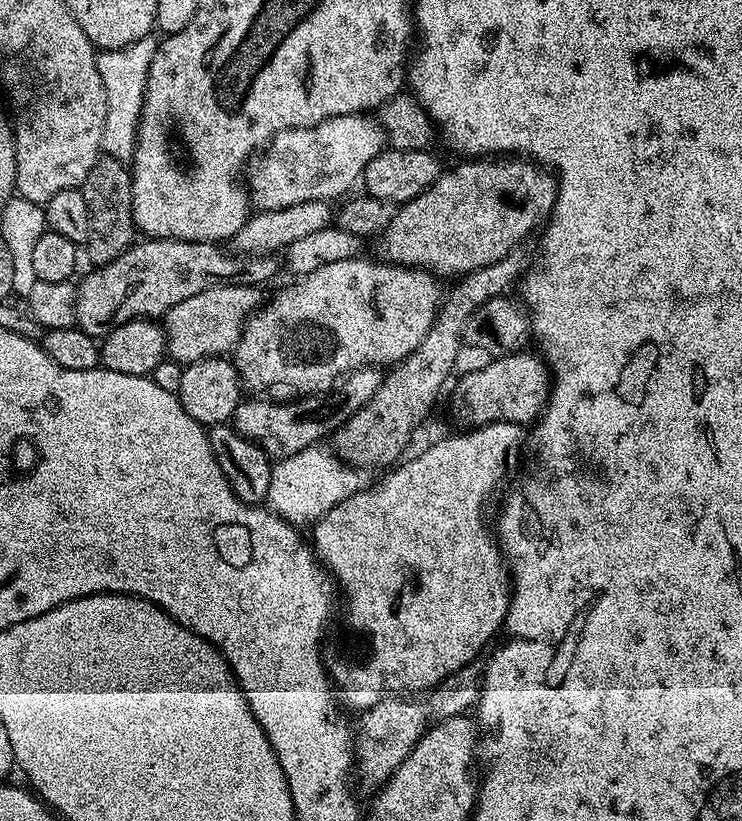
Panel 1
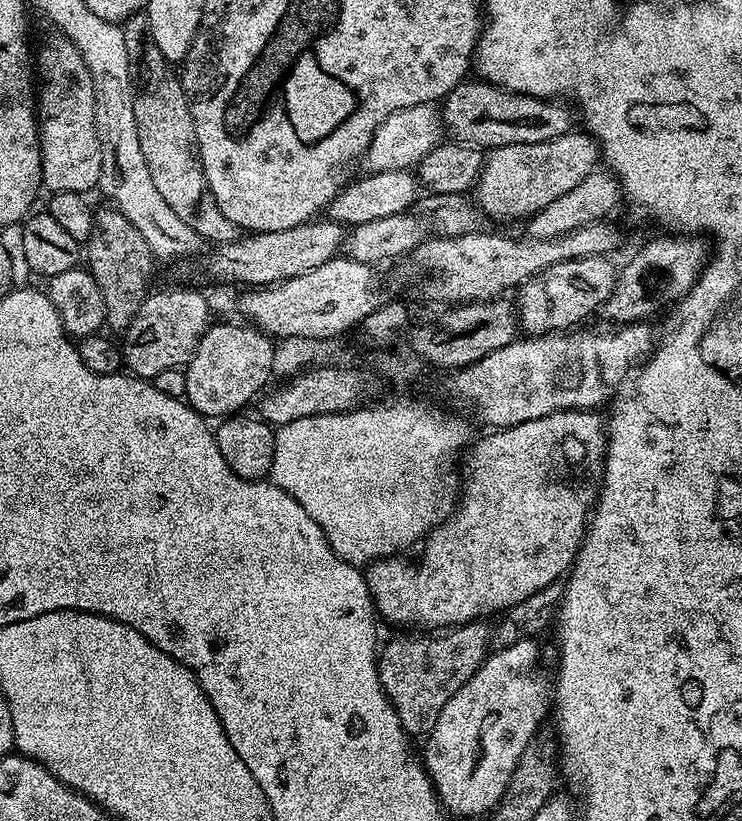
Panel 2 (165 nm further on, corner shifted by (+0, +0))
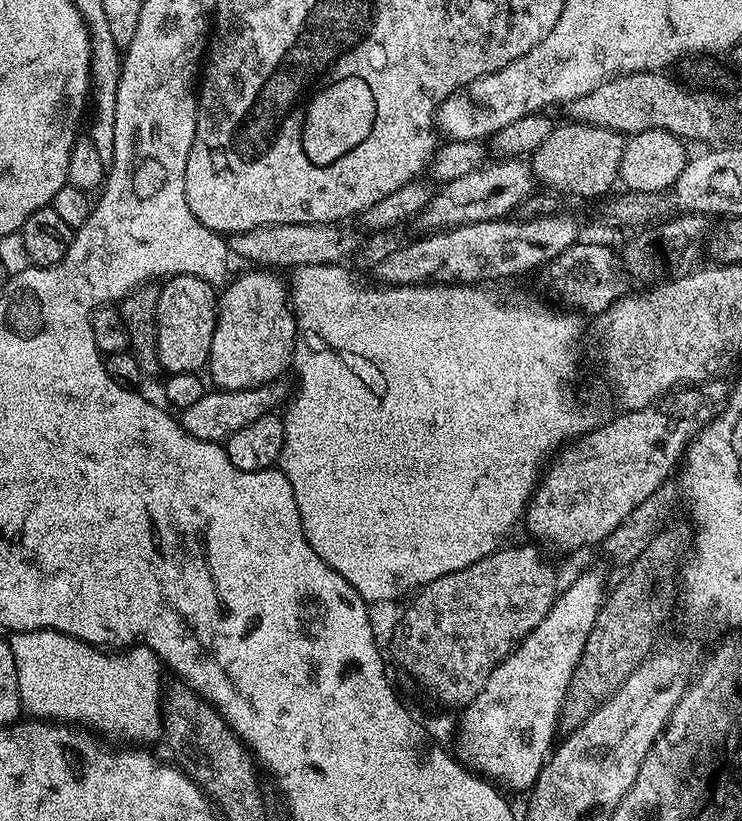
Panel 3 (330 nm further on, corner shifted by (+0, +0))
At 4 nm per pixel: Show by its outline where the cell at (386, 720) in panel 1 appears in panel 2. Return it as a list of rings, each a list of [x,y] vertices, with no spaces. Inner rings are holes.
[[[484,622],[461,624],[459,628],[441,631],[439,634],[408,634],[401,640],[392,640],[381,647],[378,652],[376,669],[380,675],[380,685],[394,706],[398,718],[402,722],[404,731],[409,737],[427,737],[430,730],[434,730],[434,722],[438,722],[438,714],[442,714],[442,706],[470,682],[470,678],[480,669],[490,652],[490,628]]]

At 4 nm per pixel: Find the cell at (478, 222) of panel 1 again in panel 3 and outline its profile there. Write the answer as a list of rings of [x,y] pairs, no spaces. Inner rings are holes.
[[[575,122],[557,123],[550,138],[538,146],[530,157],[532,175],[545,184],[545,189],[553,193],[569,192],[572,196],[581,196],[592,200],[595,196],[604,198],[613,191],[612,183],[617,183],[622,162],[622,150],[625,137],[609,128],[599,128],[593,124]]]

